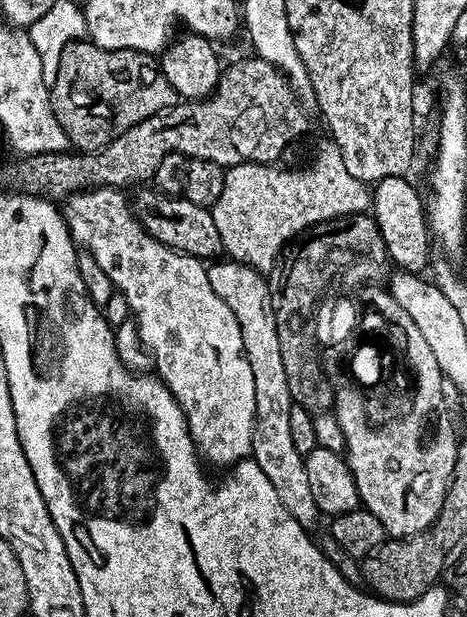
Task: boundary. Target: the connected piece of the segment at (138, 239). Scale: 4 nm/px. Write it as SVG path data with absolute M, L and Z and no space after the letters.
M100 187L90 188L87 191L73 193L69 196L62 205L61 213L64 216L65 225L72 233L72 239L77 246L86 247L92 255L95 263L100 267L101 271L122 291L129 307L140 313L140 321L136 323L137 338L146 345L144 346L151 355L154 369L157 369L157 376L168 386L168 389L174 394L176 401L180 405L180 409L184 412L184 417L187 419L188 429L192 435L192 441L195 442L197 452L203 459L207 459L216 464L230 467L239 461L243 461L251 456L253 431L256 425L256 407L257 395L254 391L254 375L250 369L249 360L246 357L243 347L243 337L241 327L237 321L234 311L230 309L228 303L219 297L214 291L212 284L208 279L208 268L205 262L199 257L194 257L190 254L181 253L171 247L168 247L155 238L152 238L143 228L138 220L135 210L133 209L129 196L125 196L123 190L115 187Z

